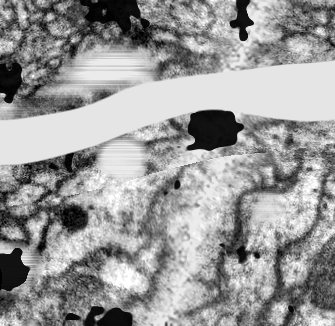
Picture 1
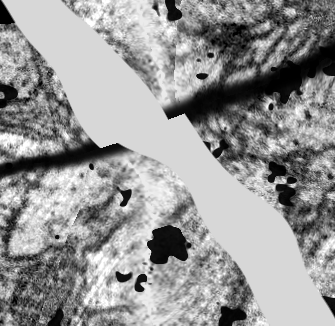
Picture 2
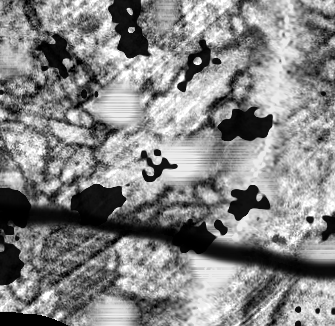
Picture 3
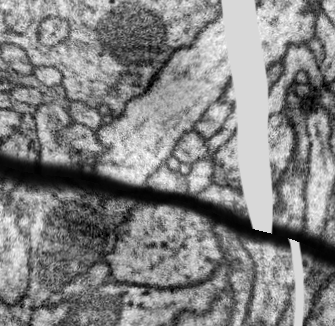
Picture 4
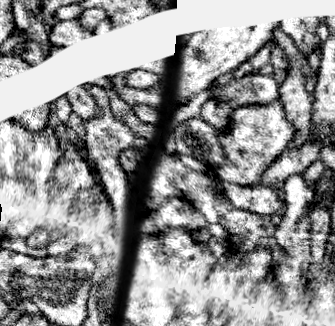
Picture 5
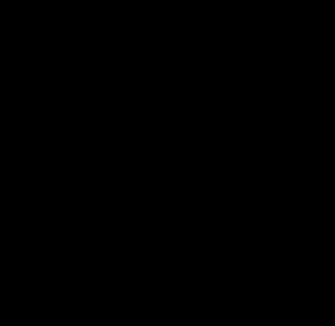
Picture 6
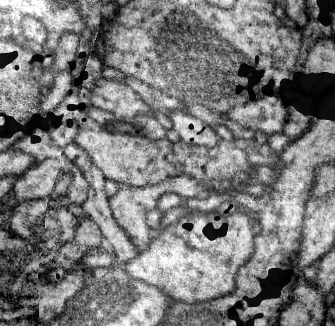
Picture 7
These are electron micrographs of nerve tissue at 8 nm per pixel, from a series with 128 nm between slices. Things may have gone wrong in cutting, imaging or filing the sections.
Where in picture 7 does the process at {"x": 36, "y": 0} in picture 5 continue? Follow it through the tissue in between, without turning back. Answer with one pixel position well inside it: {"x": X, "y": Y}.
{"x": 34, "y": 30}

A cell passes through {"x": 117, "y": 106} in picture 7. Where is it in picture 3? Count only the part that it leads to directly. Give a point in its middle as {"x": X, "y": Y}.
{"x": 7, "y": 32}

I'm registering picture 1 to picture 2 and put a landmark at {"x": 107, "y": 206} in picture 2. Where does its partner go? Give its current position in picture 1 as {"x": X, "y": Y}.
{"x": 146, "y": 250}

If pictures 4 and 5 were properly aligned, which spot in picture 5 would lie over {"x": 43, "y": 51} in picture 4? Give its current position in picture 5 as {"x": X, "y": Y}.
{"x": 80, "y": 0}

